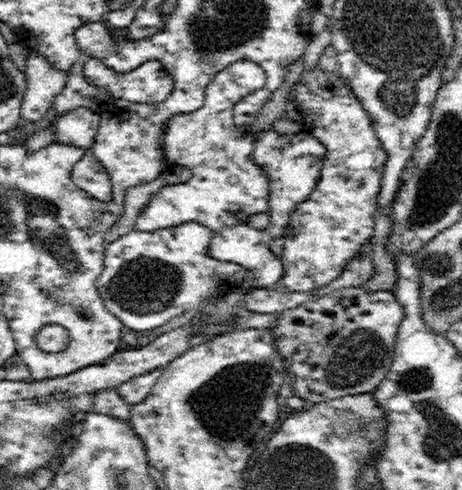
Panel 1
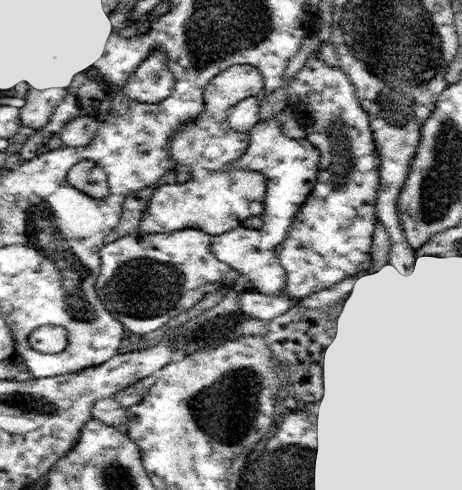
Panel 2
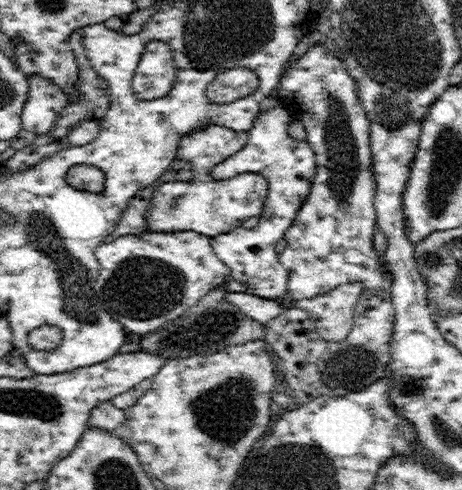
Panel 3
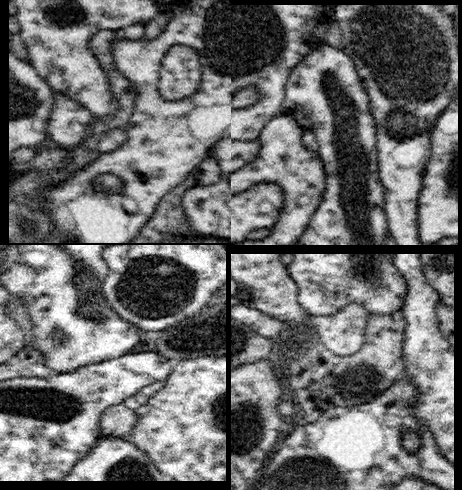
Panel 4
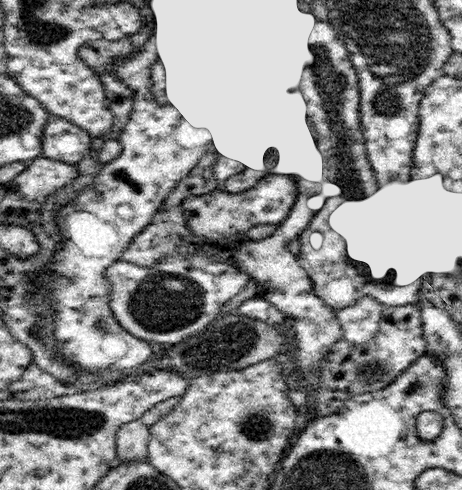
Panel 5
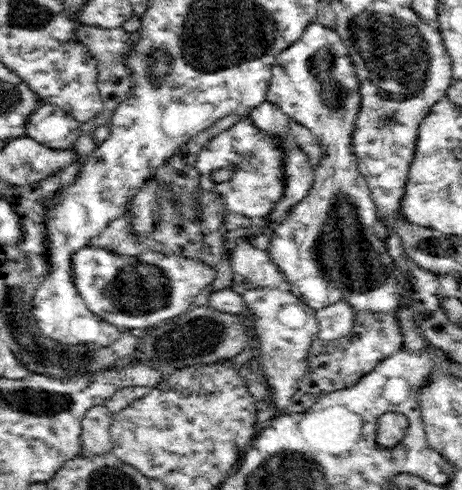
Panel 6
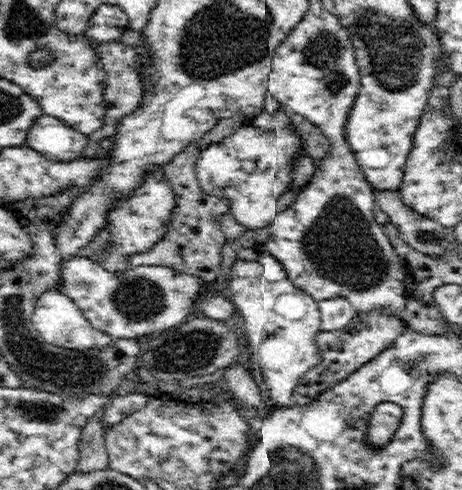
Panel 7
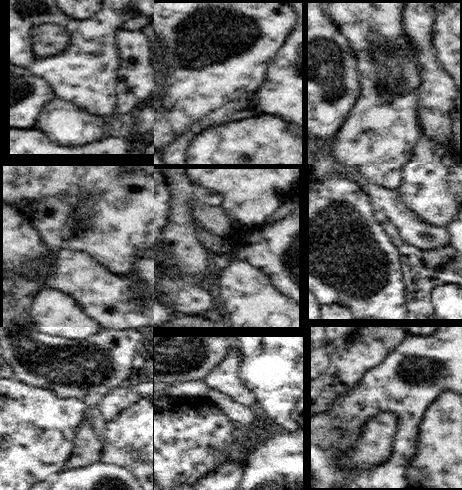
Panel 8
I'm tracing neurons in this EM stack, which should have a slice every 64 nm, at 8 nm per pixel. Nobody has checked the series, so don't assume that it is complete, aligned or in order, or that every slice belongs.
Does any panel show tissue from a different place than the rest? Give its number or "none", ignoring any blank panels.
none

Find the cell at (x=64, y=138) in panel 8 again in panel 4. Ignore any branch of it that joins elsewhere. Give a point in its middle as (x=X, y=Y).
(x=70, y=122)

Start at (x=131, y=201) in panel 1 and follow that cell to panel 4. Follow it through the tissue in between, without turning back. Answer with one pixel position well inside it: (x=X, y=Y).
(x=169, y=223)

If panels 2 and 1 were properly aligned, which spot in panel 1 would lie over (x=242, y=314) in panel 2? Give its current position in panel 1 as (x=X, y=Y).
(x=243, y=312)

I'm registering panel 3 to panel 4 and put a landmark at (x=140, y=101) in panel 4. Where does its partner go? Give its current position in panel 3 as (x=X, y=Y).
(x=117, y=96)

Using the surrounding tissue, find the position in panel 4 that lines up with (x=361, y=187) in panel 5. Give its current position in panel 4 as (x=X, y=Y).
(x=368, y=211)

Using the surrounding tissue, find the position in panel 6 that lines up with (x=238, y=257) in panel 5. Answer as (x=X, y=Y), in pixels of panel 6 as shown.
(x=216, y=248)

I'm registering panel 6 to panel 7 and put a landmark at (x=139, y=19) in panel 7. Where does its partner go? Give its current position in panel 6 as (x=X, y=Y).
(x=139, y=10)

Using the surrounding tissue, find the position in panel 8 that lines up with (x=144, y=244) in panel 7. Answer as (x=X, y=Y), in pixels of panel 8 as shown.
(x=147, y=237)

